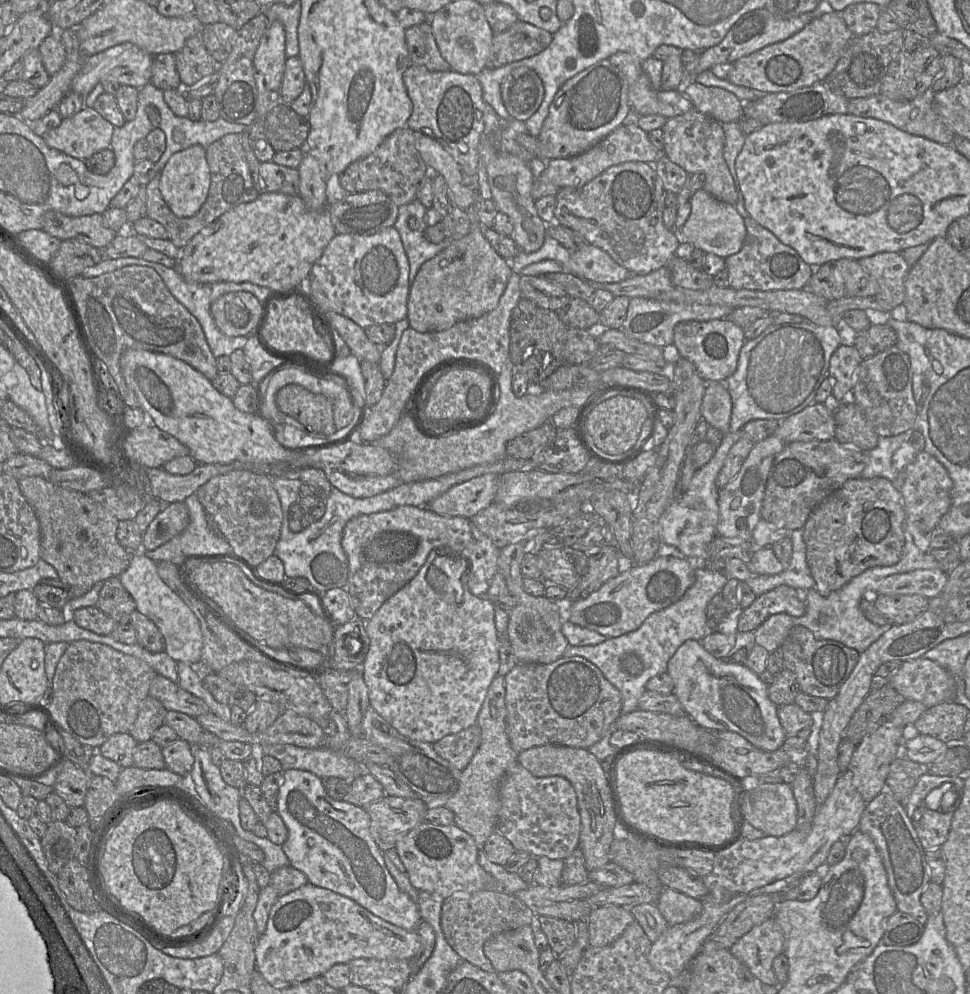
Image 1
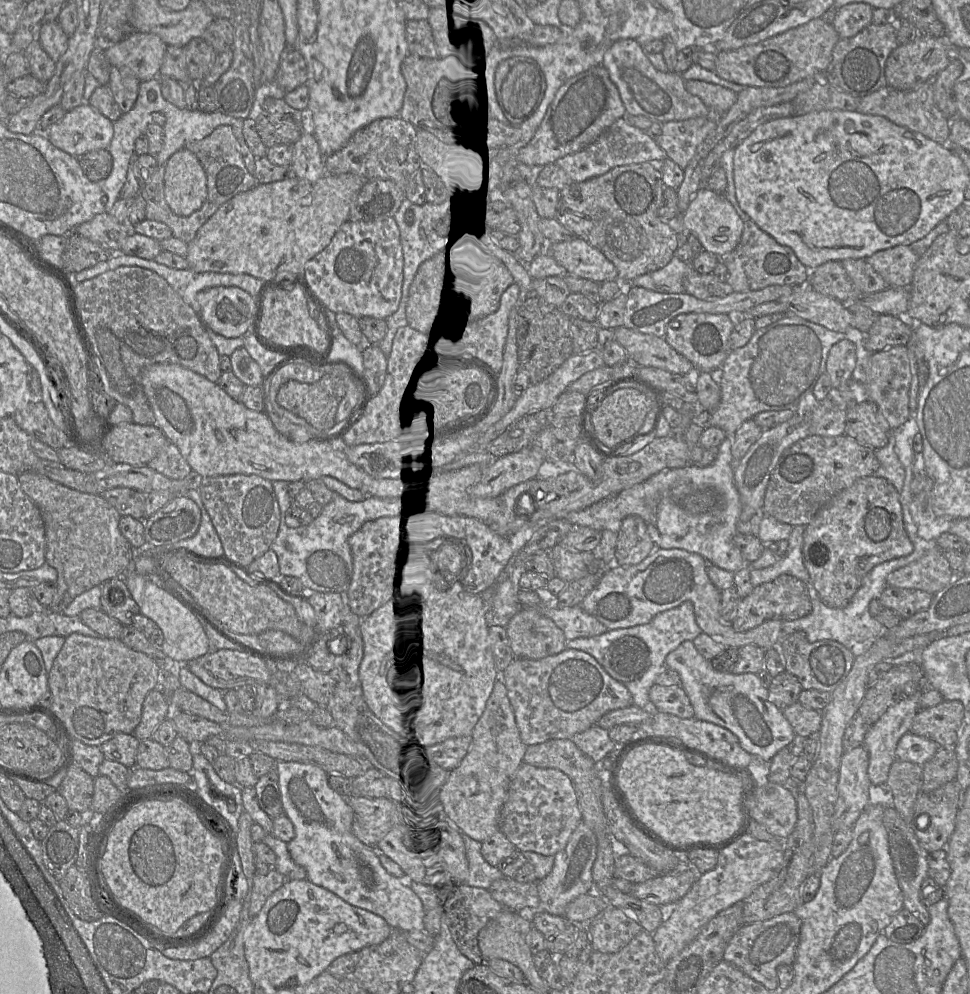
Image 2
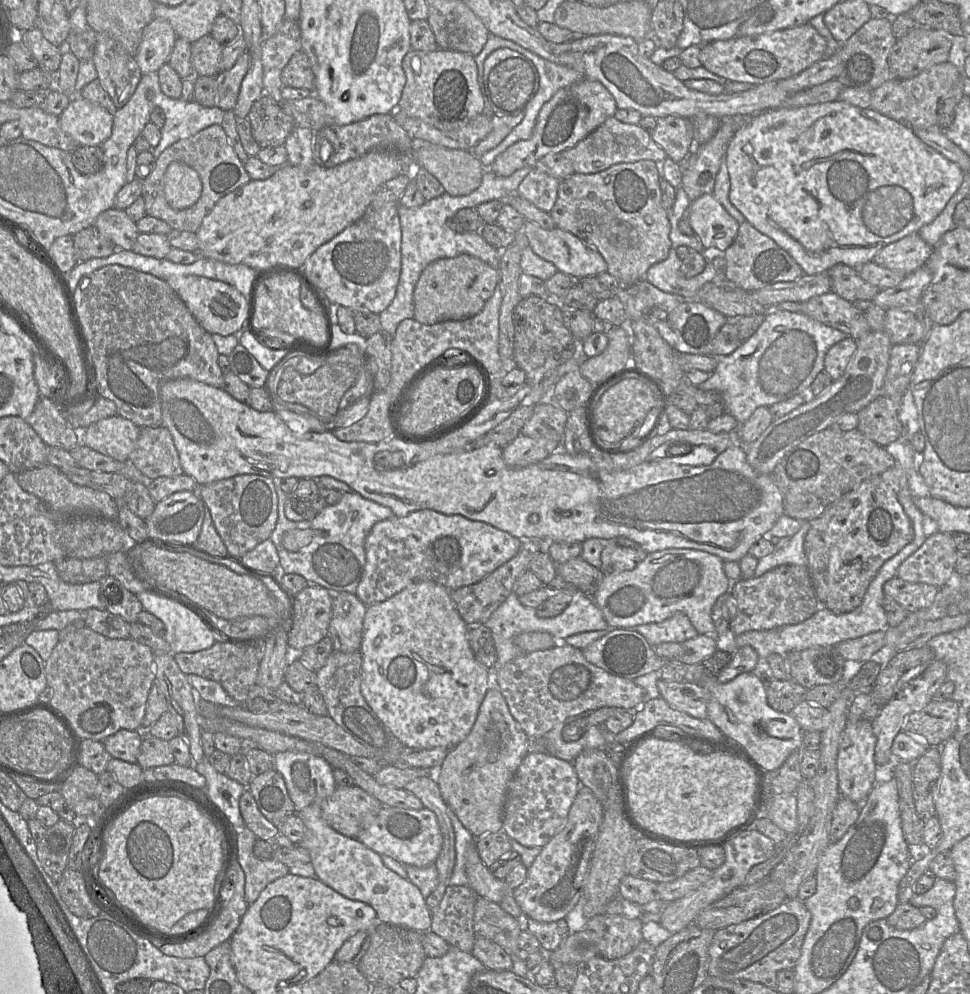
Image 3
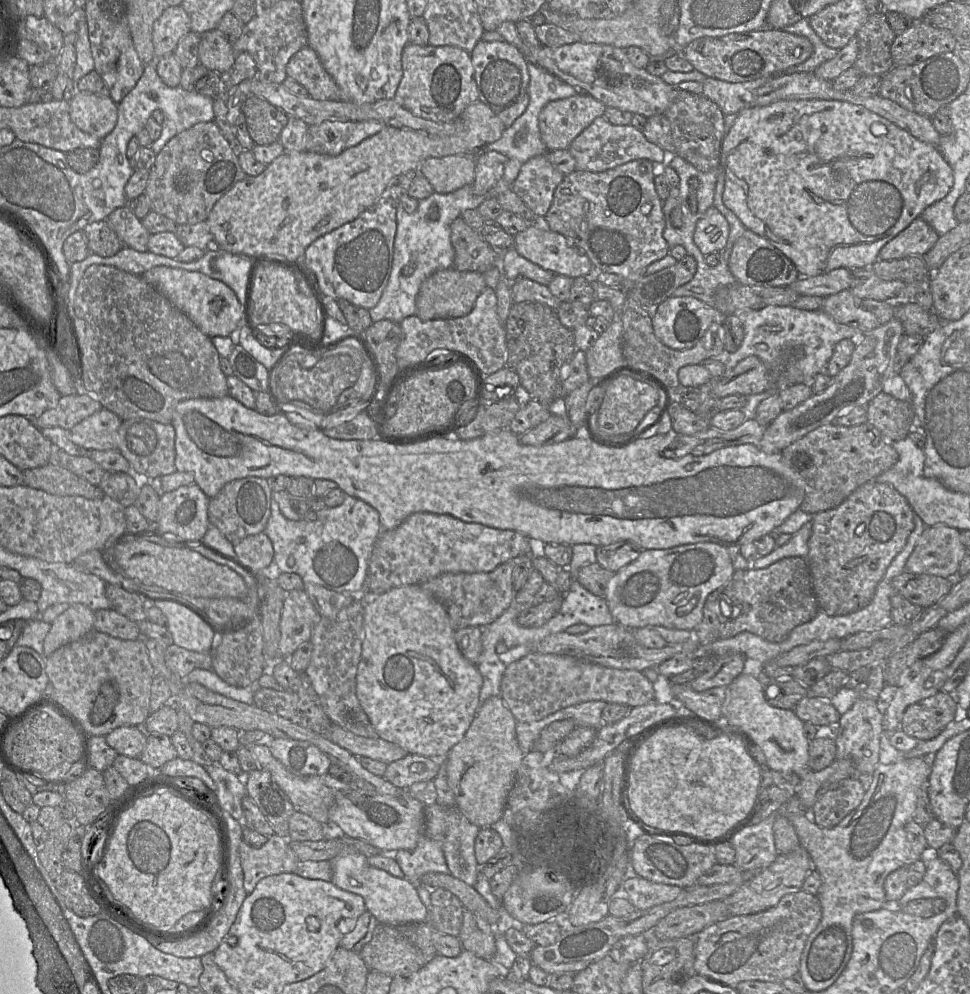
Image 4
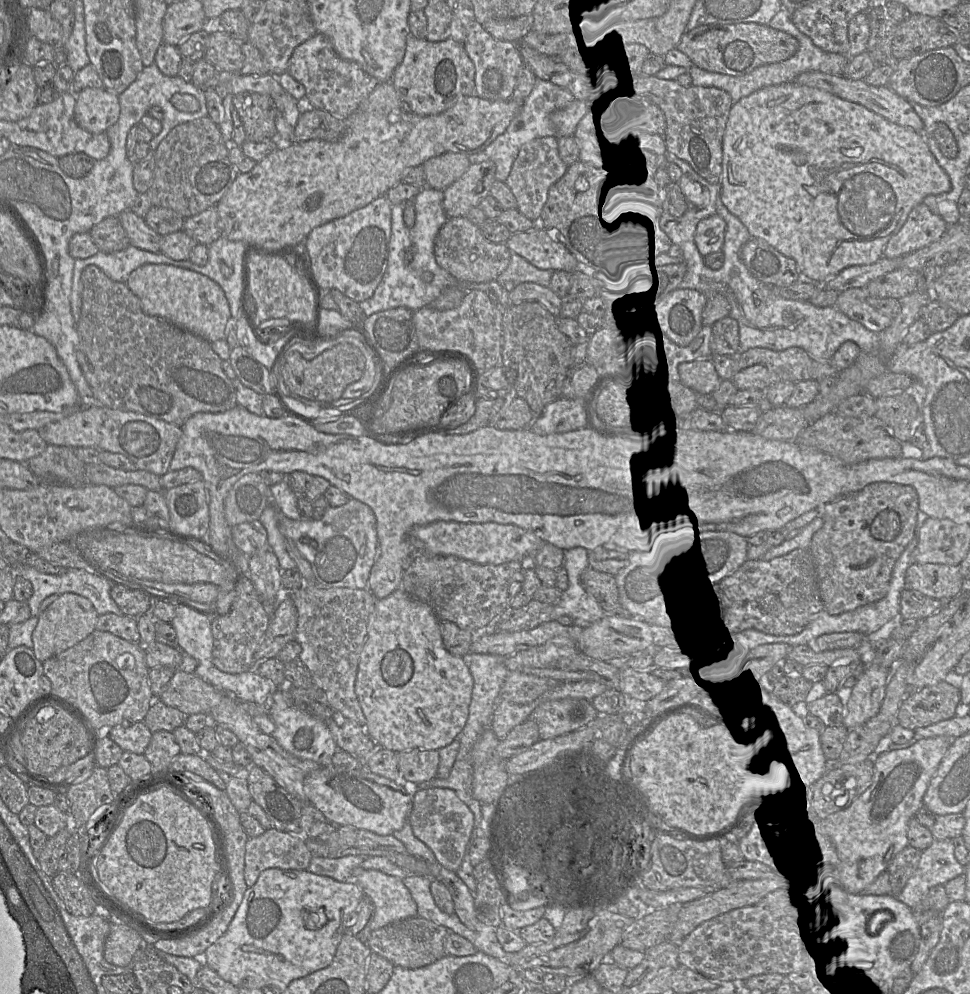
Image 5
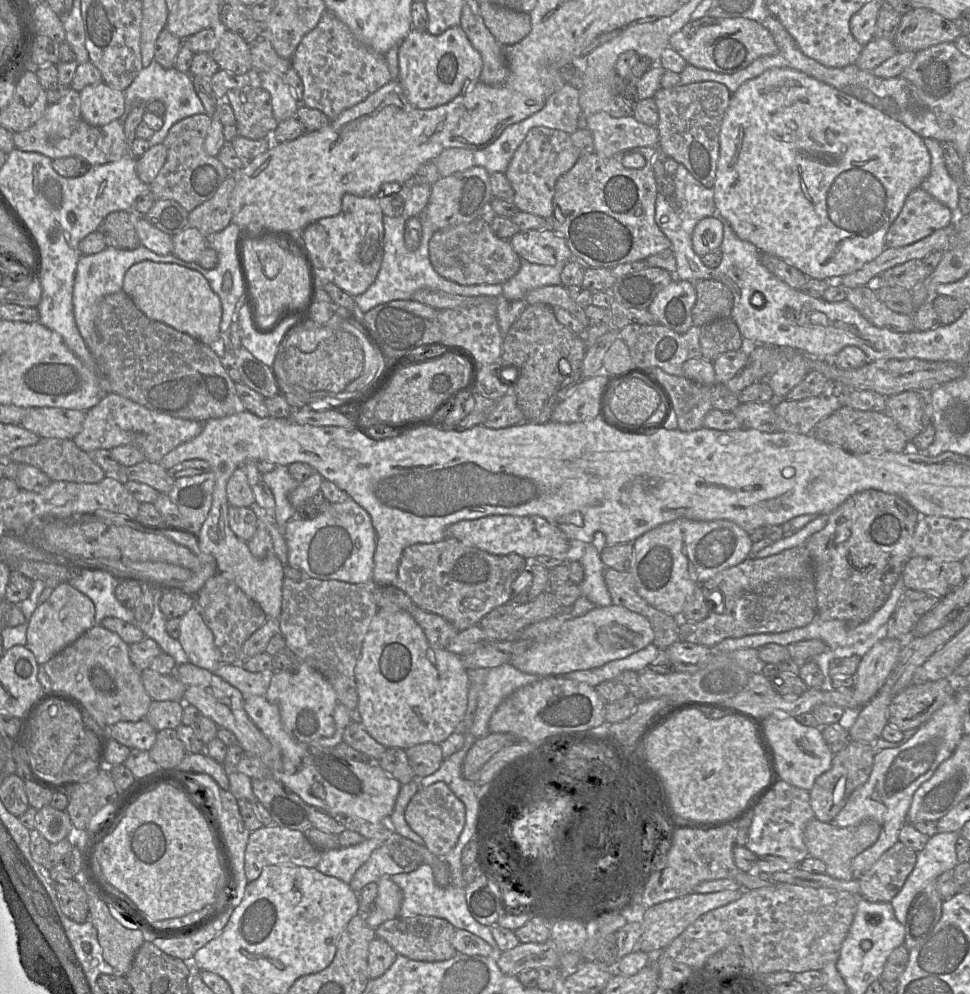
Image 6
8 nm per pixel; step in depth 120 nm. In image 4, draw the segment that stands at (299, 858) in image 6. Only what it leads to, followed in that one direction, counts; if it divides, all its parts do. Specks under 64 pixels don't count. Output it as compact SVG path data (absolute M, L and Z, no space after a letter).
M272 835L260 848L253 848L242 840L239 855L243 870L243 884L247 894L257 883L270 875L292 873L299 860L290 847L290 839Z

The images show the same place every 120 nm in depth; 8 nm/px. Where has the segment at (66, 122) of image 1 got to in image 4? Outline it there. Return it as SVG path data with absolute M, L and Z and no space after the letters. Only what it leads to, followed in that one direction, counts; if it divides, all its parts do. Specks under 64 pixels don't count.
M76 91L69 102L71 120L80 130L103 140L114 129L118 109L110 96Z

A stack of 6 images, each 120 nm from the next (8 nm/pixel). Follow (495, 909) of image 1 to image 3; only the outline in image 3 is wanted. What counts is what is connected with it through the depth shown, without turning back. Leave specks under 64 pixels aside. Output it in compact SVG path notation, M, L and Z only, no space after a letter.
M449 885L436 911L431 913L430 931L442 937L450 947L471 953L476 938L473 919L477 898L469 886Z

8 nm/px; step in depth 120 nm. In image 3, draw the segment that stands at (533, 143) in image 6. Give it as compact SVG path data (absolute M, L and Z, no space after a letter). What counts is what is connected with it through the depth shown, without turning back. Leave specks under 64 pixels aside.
M533 167L522 180L516 192L536 208L549 213L557 199L560 181Z

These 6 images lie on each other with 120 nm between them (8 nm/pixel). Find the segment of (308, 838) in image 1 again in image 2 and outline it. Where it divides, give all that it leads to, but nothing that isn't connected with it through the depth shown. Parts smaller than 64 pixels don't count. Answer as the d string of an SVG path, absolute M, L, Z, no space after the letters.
M295 761L277 762L276 771L284 813L295 828L295 837L287 845L288 851L294 863L305 868L306 879L333 892L347 903L382 917L393 930L424 931L425 910L421 899L409 883L404 883L384 868L375 847L365 845L354 835L353 808L345 797L331 788L329 774L319 766Z

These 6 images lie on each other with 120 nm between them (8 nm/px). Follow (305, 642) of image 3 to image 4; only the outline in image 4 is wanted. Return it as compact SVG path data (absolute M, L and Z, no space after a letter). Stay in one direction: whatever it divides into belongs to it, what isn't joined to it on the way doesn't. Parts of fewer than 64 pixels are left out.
M304 588L286 593L280 619L281 658L288 660L302 643L311 639L312 631L320 618Z

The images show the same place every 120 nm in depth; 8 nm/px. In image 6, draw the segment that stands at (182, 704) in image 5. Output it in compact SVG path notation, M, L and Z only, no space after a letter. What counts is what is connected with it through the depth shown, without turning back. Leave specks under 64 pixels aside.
M148 668L141 671L141 680L152 701L182 702L184 686L173 675L162 675Z

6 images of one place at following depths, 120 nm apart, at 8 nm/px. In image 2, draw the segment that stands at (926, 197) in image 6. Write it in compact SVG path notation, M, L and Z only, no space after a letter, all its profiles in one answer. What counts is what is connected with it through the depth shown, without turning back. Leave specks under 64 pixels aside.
M908 245L877 251L866 262L885 280L888 287L909 288L919 256Z

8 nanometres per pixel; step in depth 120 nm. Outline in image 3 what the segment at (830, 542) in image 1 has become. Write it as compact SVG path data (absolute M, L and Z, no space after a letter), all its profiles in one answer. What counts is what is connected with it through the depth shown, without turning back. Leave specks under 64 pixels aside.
M880 476L864 480L843 494L820 517L809 522L811 526L805 538L805 553L814 590L820 605L836 614L847 613L860 606L871 581L882 565L914 538L912 522L896 492Z

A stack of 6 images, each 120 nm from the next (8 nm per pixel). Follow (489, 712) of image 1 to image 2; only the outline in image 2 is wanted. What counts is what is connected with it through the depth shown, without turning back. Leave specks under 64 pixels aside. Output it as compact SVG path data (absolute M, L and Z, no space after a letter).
M500 677L494 683L485 709L474 726L471 736L471 746L461 763L454 769L445 771L444 781L437 792L437 803L443 810L443 816L454 824L462 835L467 835L482 843L499 830L500 812L507 798L510 781L524 762L523 758L527 748L521 739L507 696L507 689Z

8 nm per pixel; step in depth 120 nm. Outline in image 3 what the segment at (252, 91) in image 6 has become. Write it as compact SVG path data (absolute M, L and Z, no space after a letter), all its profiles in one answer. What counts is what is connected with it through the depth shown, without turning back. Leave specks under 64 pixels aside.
M262 94L249 110L247 119L251 133L260 148L284 145L296 127L294 119L286 114L279 102L269 94Z

